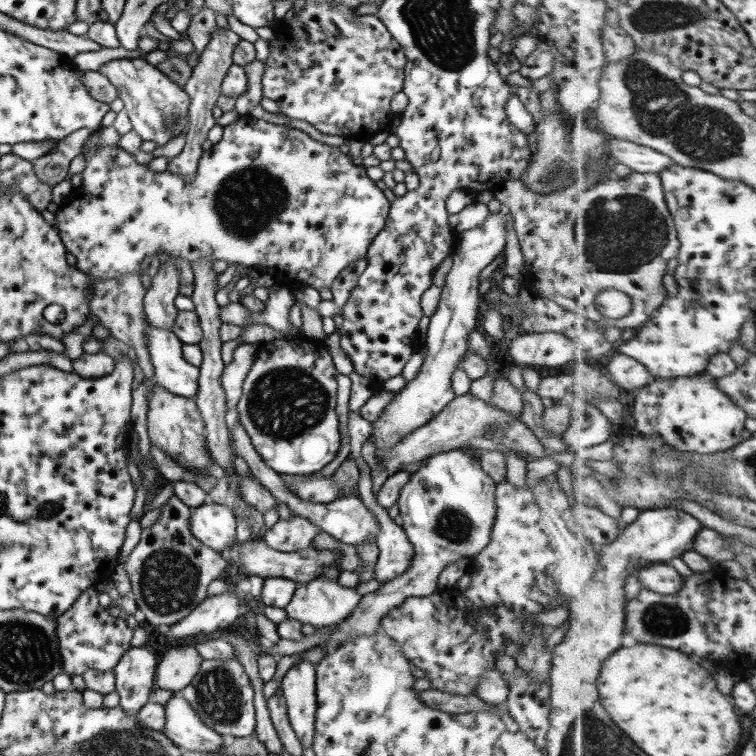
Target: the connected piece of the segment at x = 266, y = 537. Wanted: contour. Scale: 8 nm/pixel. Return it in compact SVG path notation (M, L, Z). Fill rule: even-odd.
M292 514L288 521L279 520L270 529L264 529L262 540L274 550L292 552L314 547L312 541L321 530L309 520Z

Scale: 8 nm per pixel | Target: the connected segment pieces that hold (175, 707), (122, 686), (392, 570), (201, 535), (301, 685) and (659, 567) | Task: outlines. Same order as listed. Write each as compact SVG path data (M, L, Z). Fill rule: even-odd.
M176 691L163 706L163 718L164 736L182 751L216 753L222 745L229 743L229 739L200 721L181 691Z
M143 646L130 648L113 668L124 714L136 716L150 700L157 664L158 658Z
M368 466L360 469L357 489L362 502L379 522L379 533L375 538L379 557L374 566L374 578L390 580L400 576L411 565L411 558L415 552L404 529L390 518L387 509L382 508L372 494L372 480L369 472Z
M205 502L190 510L192 534L204 545L222 553L237 540L237 519L226 506Z
M304 660L288 669L281 682L288 720L303 750L313 747L317 708L315 678L314 664Z
M655 562L650 566L643 566L636 575L640 578L643 588L660 594L679 594L685 587L685 576L679 574L669 562Z

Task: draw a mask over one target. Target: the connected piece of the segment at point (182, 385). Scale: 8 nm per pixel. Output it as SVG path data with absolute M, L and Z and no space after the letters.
M149 324L147 326L147 345L150 353L150 364L154 368L156 385L165 388L172 394L194 399L198 392L199 368L189 364L183 357L180 339L171 330L156 328Z

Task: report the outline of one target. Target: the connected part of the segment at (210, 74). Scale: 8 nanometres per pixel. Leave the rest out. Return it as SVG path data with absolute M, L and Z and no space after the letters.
M216 26L216 31L212 33L197 65L193 67L191 77L183 86L183 89L189 94L191 102L189 106L189 129L185 137L185 147L180 154L169 159L167 170L184 177L186 183L191 181L197 173L200 155L204 153L202 143L207 139L210 128L216 124L216 119L212 115L212 108L216 105L216 100L221 94L222 81L228 69L234 64L232 54L240 39L240 36L232 30L220 29Z

